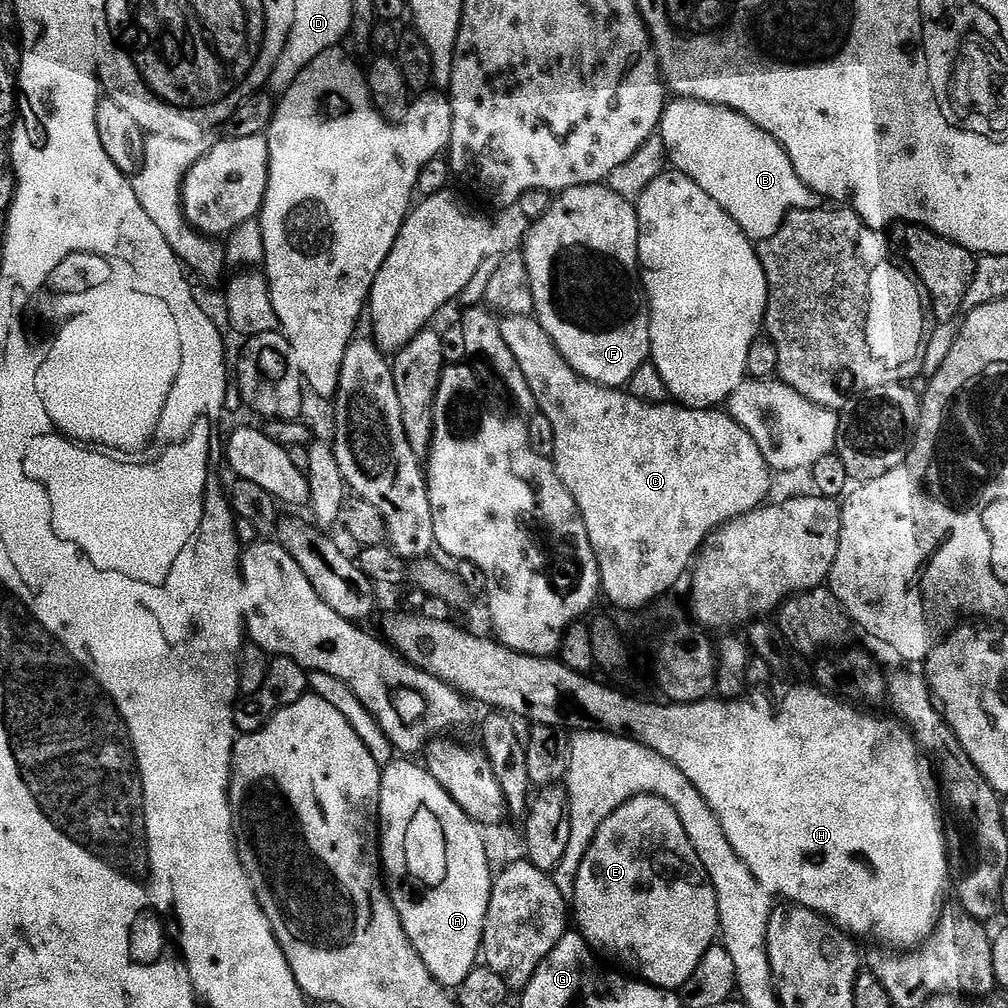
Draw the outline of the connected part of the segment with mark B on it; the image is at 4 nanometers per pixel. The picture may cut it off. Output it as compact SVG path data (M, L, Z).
M676 98L665 107L658 134L664 139L671 167L698 182L753 242L769 240L788 213L814 212L821 207L821 196L798 178L782 145L734 110Z

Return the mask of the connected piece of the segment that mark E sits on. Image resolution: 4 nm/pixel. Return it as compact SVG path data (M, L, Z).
M635 796L632 800L627 800L621 808L614 810L614 814L610 814L610 818L606 818L606 822L602 822L602 826L596 831L596 836L592 839L592 843L588 845L576 875L574 924L580 935L588 941L593 949L601 948L606 955L613 956L621 964L621 966L619 965L621 969L629 968L629 970L624 970L631 973L633 977L643 980L646 984L653 984L656 988L679 990L690 978L690 974L694 974L694 966L698 966L698 962L702 962L702 954L706 954L706 950L713 947L715 940L712 939L717 939L720 927L720 911L716 905L714 886L694 850L690 838L686 838L686 830L678 818L678 814L665 800L657 796Z

